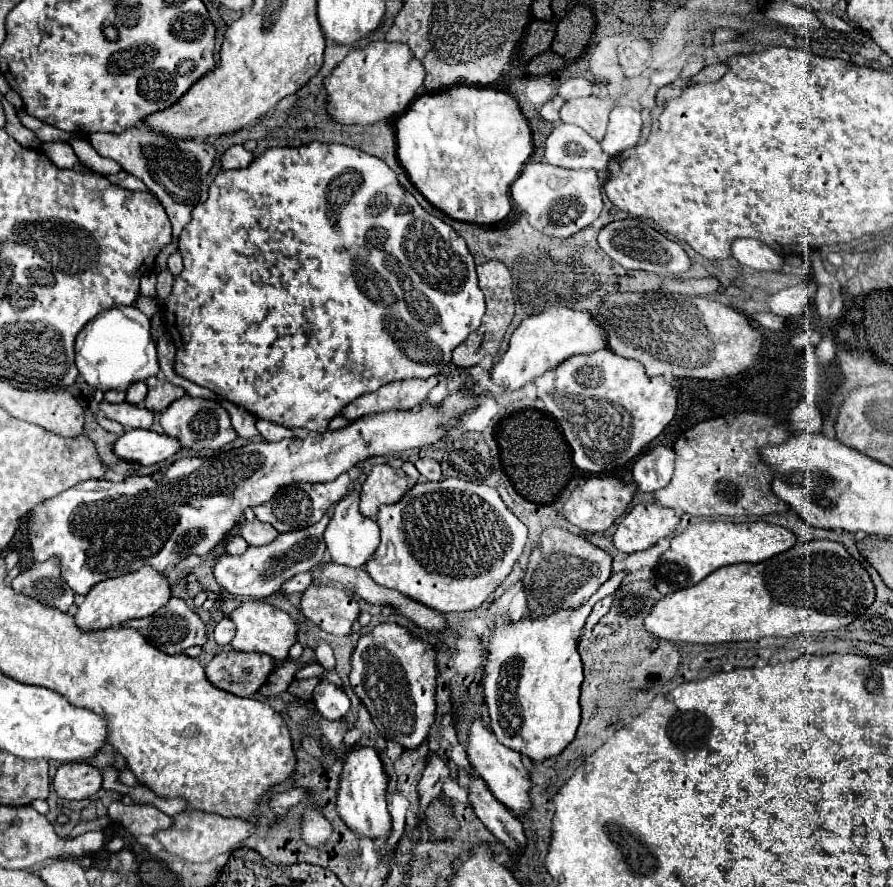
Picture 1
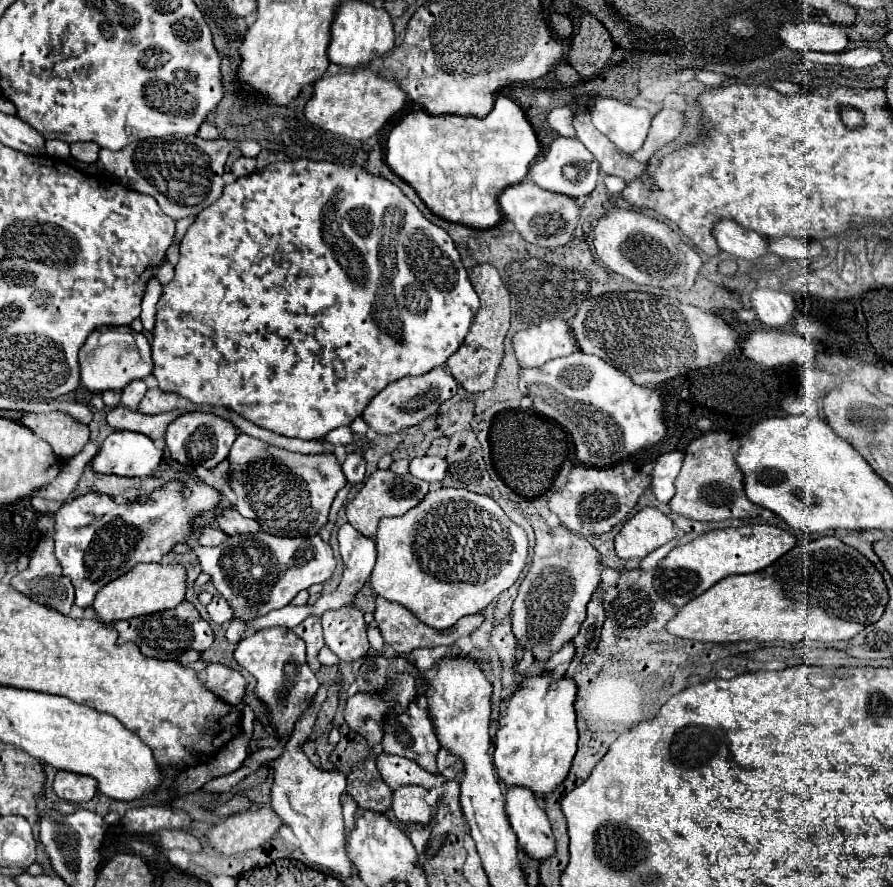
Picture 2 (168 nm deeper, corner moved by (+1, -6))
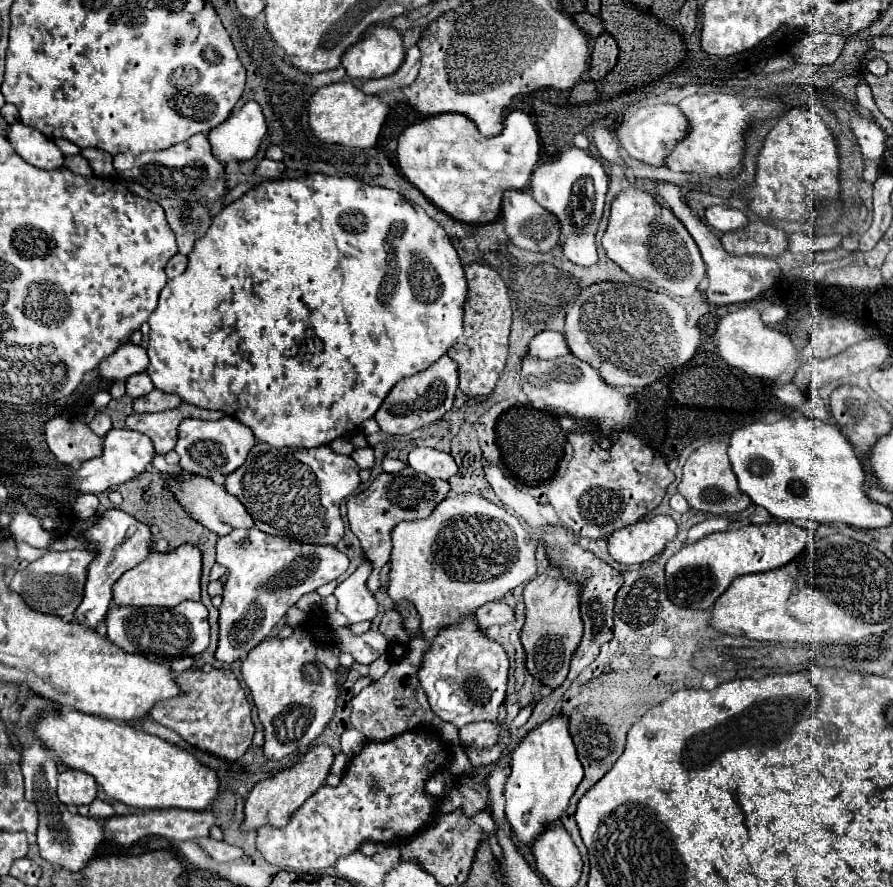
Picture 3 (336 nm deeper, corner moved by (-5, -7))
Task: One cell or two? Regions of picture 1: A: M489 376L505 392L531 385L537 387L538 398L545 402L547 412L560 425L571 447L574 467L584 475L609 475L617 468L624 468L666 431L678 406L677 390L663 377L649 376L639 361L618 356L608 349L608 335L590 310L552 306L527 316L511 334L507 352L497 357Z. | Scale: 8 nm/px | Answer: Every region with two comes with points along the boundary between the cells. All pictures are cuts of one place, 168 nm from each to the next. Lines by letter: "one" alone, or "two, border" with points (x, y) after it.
A: two, border (607, 349), (598, 349), (590, 353), (573, 355), (554, 368), (545, 371), (532, 385)

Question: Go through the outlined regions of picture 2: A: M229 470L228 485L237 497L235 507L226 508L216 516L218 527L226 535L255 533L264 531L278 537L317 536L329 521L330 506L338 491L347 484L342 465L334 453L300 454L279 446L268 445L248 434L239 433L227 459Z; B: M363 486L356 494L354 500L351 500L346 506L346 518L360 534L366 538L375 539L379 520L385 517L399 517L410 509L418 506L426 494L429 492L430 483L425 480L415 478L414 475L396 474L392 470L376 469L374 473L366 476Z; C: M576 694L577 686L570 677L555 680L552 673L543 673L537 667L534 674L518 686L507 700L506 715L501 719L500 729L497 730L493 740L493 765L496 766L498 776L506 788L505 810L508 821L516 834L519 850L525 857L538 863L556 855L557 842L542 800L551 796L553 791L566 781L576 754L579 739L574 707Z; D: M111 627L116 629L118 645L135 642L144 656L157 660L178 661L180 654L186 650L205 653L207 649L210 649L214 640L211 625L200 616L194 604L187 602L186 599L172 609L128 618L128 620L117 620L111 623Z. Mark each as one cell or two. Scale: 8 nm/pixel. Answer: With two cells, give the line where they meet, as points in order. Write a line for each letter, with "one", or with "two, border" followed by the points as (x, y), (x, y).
A: two, border (235, 507), (242, 515), (253, 519), (261, 530)
B: one
C: two, border (506, 789), (513, 785), (526, 787), (541, 800)
D: one

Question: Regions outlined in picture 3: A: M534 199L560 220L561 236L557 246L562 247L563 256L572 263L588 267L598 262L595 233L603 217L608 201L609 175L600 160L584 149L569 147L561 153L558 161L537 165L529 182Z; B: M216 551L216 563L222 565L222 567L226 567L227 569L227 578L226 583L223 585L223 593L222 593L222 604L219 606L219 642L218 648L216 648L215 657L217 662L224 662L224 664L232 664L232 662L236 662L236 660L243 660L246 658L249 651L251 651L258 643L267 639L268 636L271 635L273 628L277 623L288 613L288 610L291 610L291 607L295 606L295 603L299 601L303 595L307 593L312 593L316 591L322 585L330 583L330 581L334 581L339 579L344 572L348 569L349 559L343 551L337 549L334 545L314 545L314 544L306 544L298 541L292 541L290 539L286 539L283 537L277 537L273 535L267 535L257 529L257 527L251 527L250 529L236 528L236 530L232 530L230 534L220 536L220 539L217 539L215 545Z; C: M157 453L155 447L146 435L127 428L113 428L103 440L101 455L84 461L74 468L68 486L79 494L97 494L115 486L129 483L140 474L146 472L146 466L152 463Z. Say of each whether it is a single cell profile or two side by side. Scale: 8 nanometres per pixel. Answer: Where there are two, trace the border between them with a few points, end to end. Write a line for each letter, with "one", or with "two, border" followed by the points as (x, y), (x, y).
A: one
B: one
C: one

